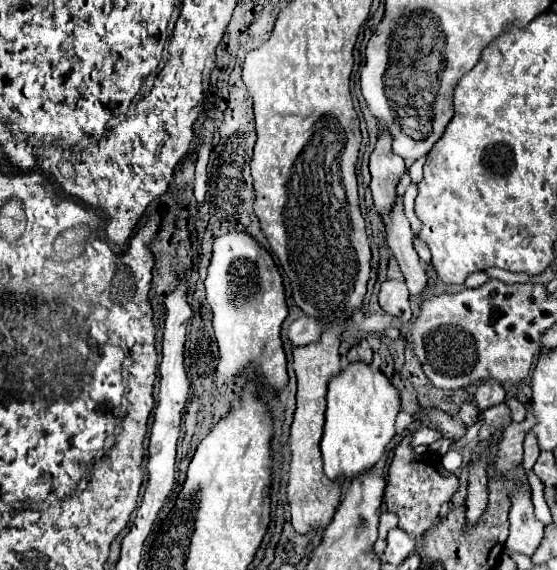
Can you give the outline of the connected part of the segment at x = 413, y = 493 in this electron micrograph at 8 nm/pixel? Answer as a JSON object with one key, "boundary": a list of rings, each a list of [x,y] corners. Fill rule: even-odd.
{"boundary":[[[411,434],[403,438],[403,442],[395,448],[393,462],[389,466],[389,484],[385,490],[387,510],[397,514],[399,528],[415,538],[423,538],[423,534],[439,520],[441,506],[451,500],[457,492],[459,480],[455,474],[447,472],[441,464],[441,456],[435,452],[425,452],[417,456],[411,446]]]}

